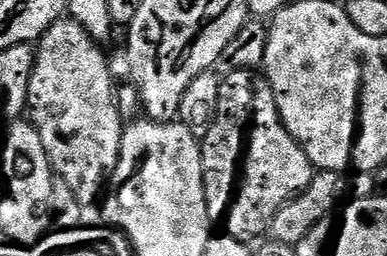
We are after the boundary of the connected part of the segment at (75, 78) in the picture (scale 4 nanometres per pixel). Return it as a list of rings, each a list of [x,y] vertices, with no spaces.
[[[56,22],[36,47],[27,103],[28,117],[39,132],[39,140],[43,140],[54,175],[85,208],[102,197],[112,179],[121,159],[123,133],[121,110],[113,95],[113,74],[97,46],[100,45],[92,35],[77,22]]]

